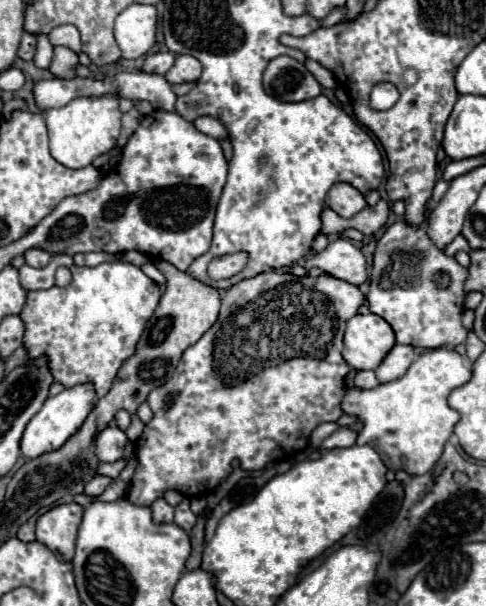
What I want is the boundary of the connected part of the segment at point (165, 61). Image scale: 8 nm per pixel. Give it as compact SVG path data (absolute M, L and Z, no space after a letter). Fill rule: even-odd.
M156 52L156 54L150 54L146 60L144 60L144 72L154 72L154 74L166 74L172 66L174 66L174 60L176 56L172 52Z

